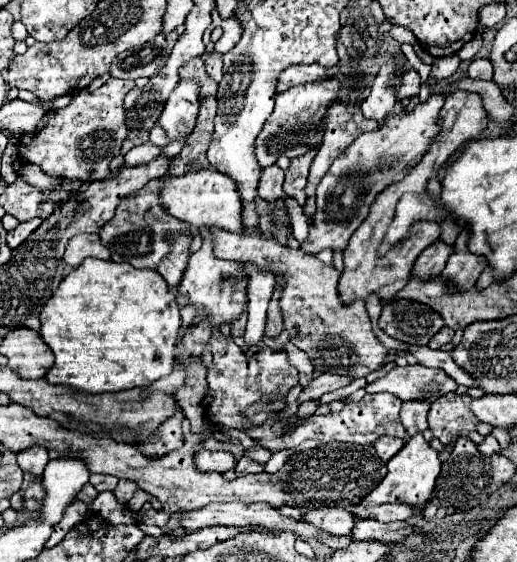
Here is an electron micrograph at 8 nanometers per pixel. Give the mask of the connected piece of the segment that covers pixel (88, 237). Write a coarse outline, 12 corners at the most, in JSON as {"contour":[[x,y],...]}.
{"contour":[[91,233],[69,239],[63,261],[79,267],[83,259],[109,259],[101,239]]}

